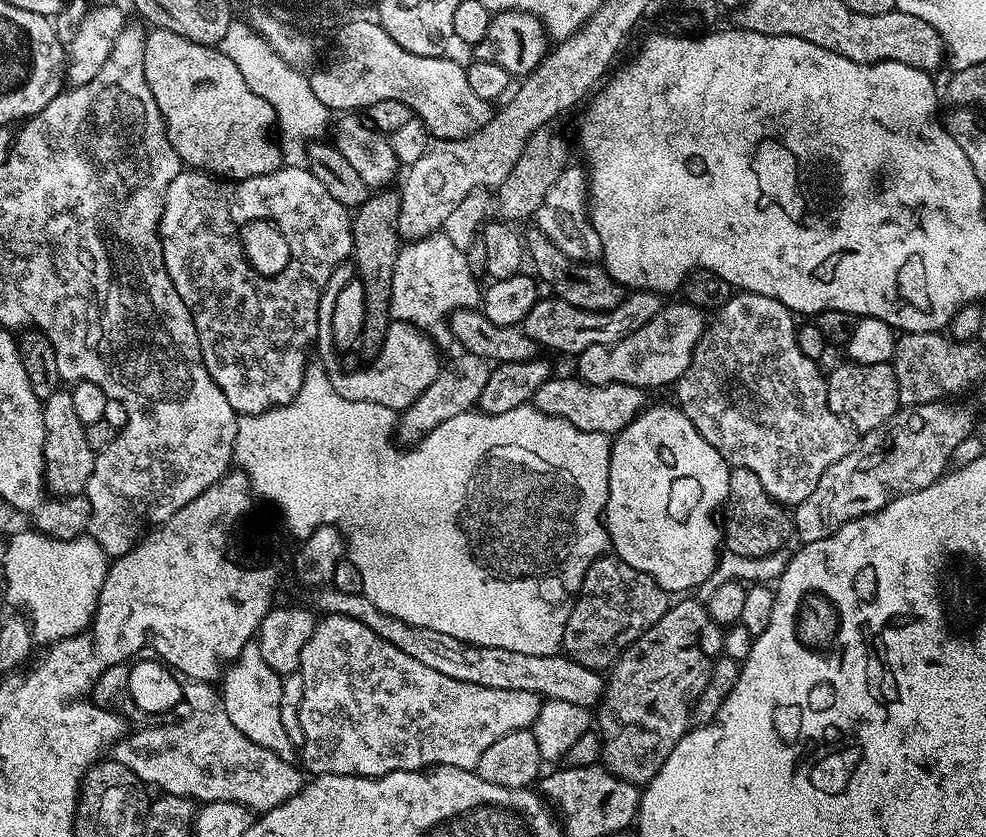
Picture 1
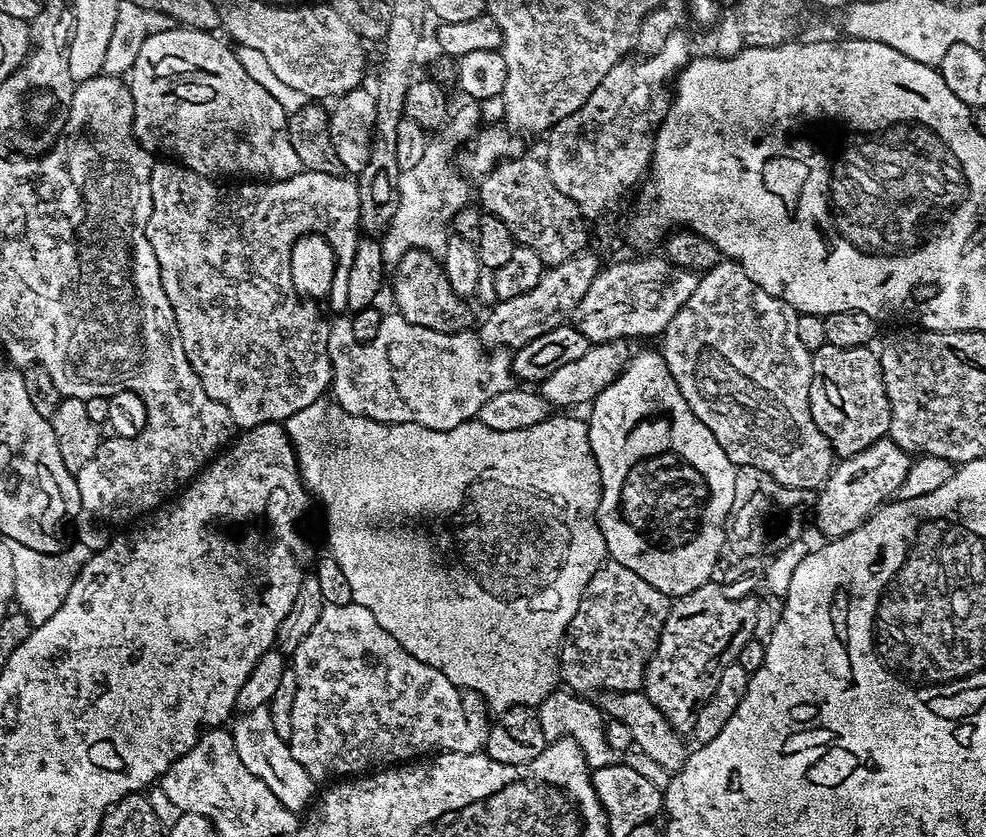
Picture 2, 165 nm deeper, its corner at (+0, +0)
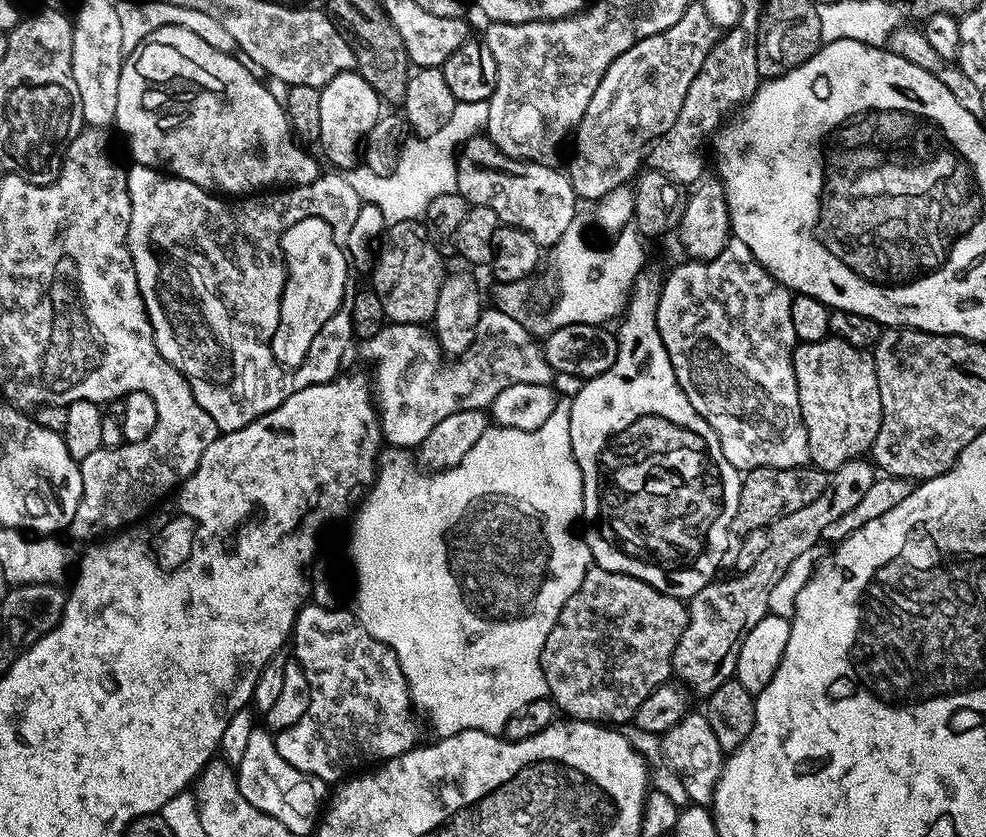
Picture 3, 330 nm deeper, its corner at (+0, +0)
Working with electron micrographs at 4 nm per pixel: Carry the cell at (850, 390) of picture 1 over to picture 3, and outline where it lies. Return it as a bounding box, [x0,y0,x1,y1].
[792,338,882,474]

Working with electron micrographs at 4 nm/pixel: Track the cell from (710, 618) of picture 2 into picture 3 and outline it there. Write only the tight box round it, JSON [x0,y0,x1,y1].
[672,459,878,698]

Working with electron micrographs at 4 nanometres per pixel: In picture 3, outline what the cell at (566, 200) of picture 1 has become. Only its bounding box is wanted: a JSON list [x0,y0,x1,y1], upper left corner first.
[566,2,718,202]

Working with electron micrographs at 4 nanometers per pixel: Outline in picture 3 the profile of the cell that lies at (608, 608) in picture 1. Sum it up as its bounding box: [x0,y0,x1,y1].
[540,568,688,726]

